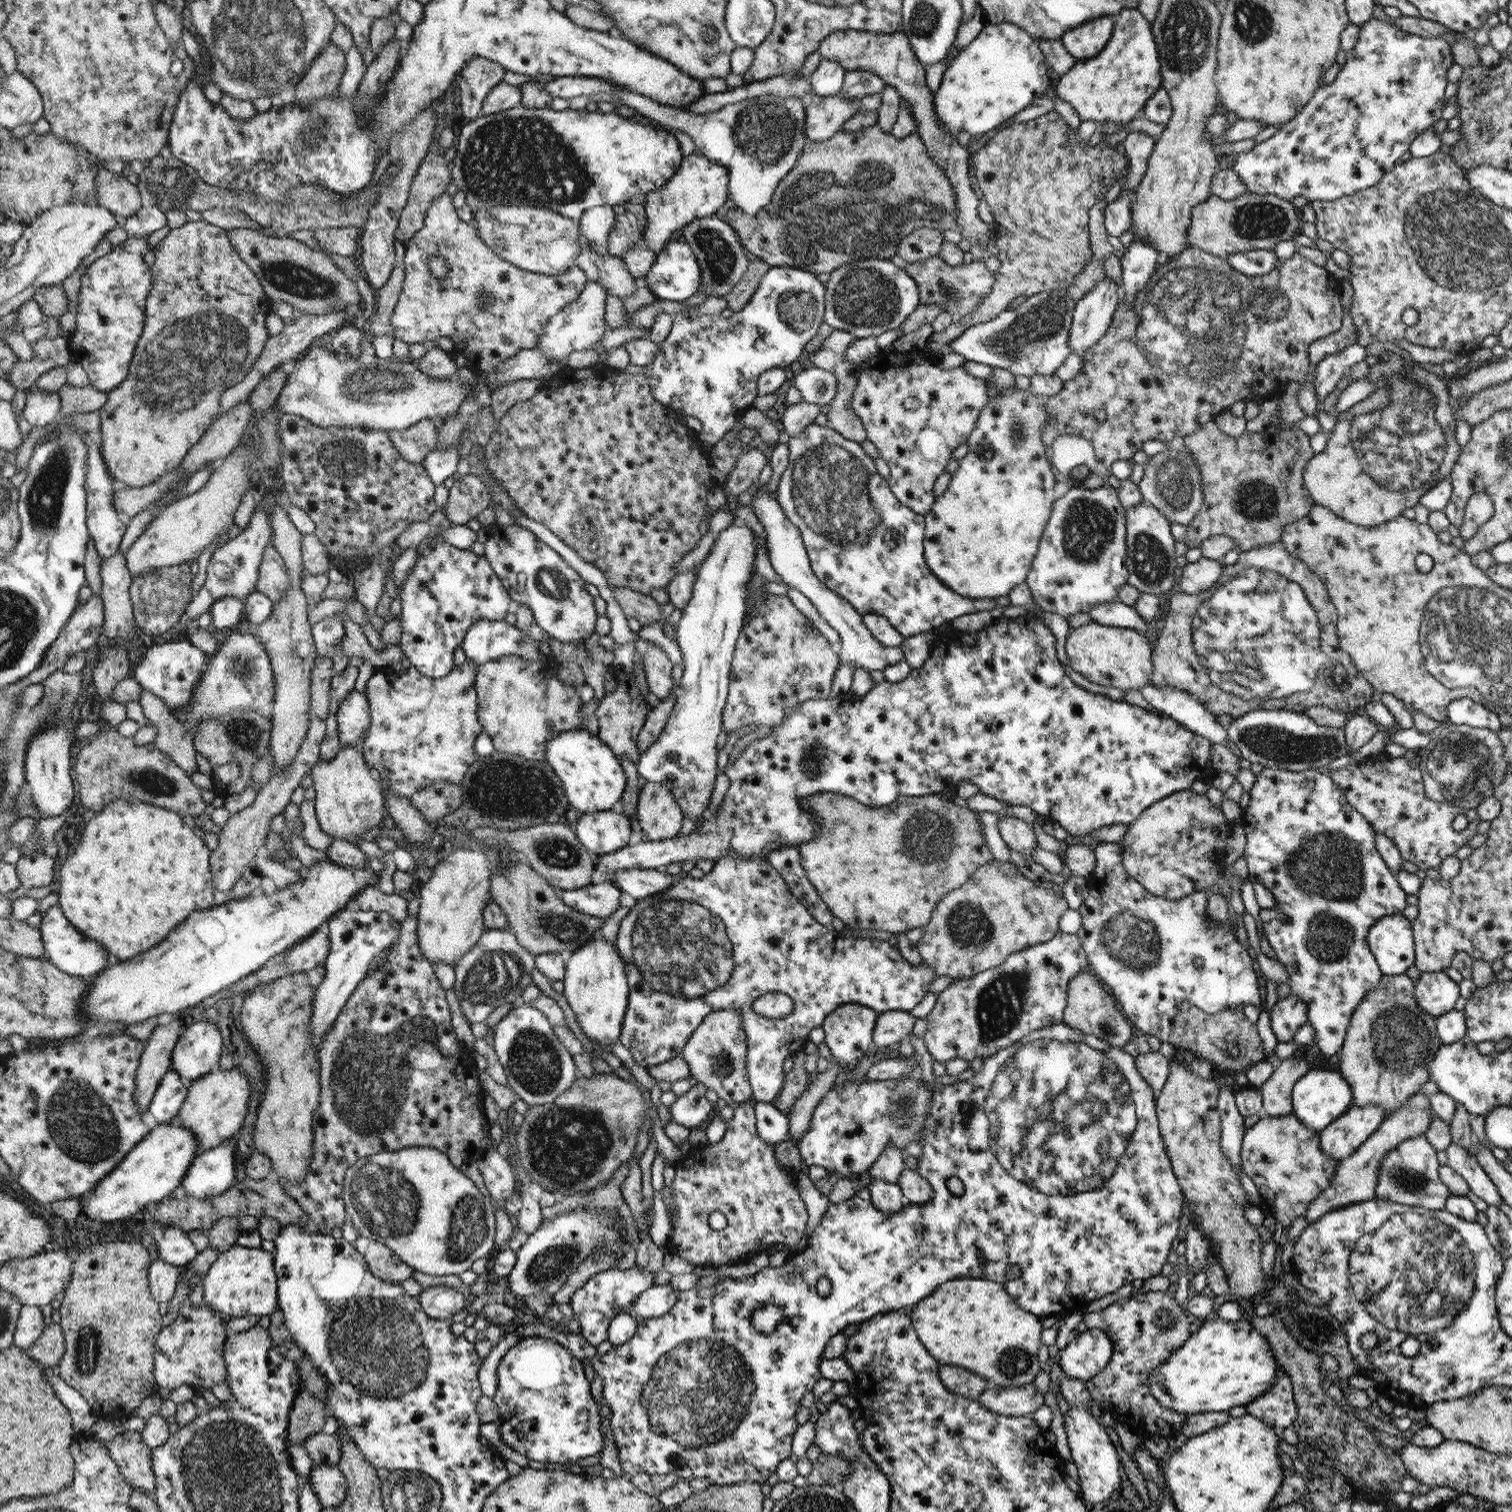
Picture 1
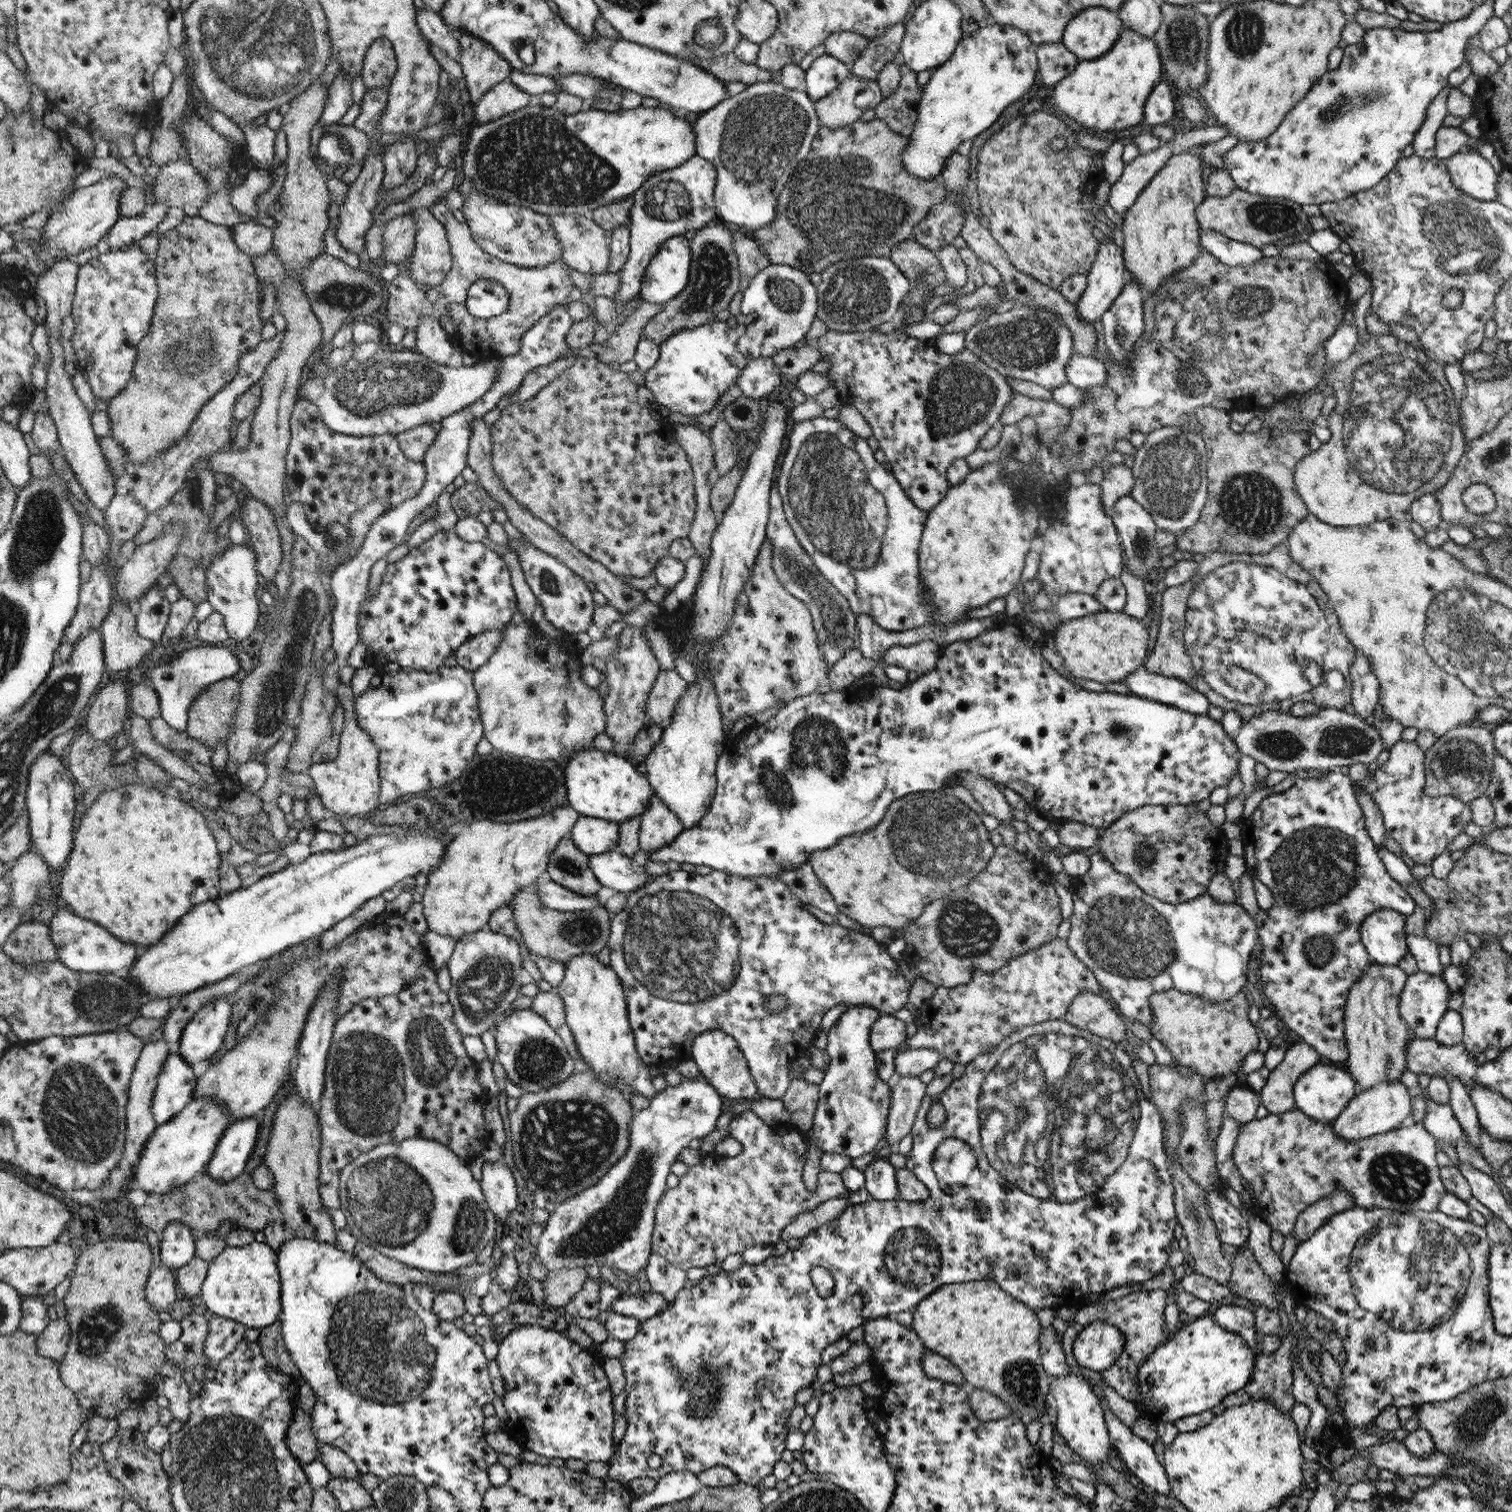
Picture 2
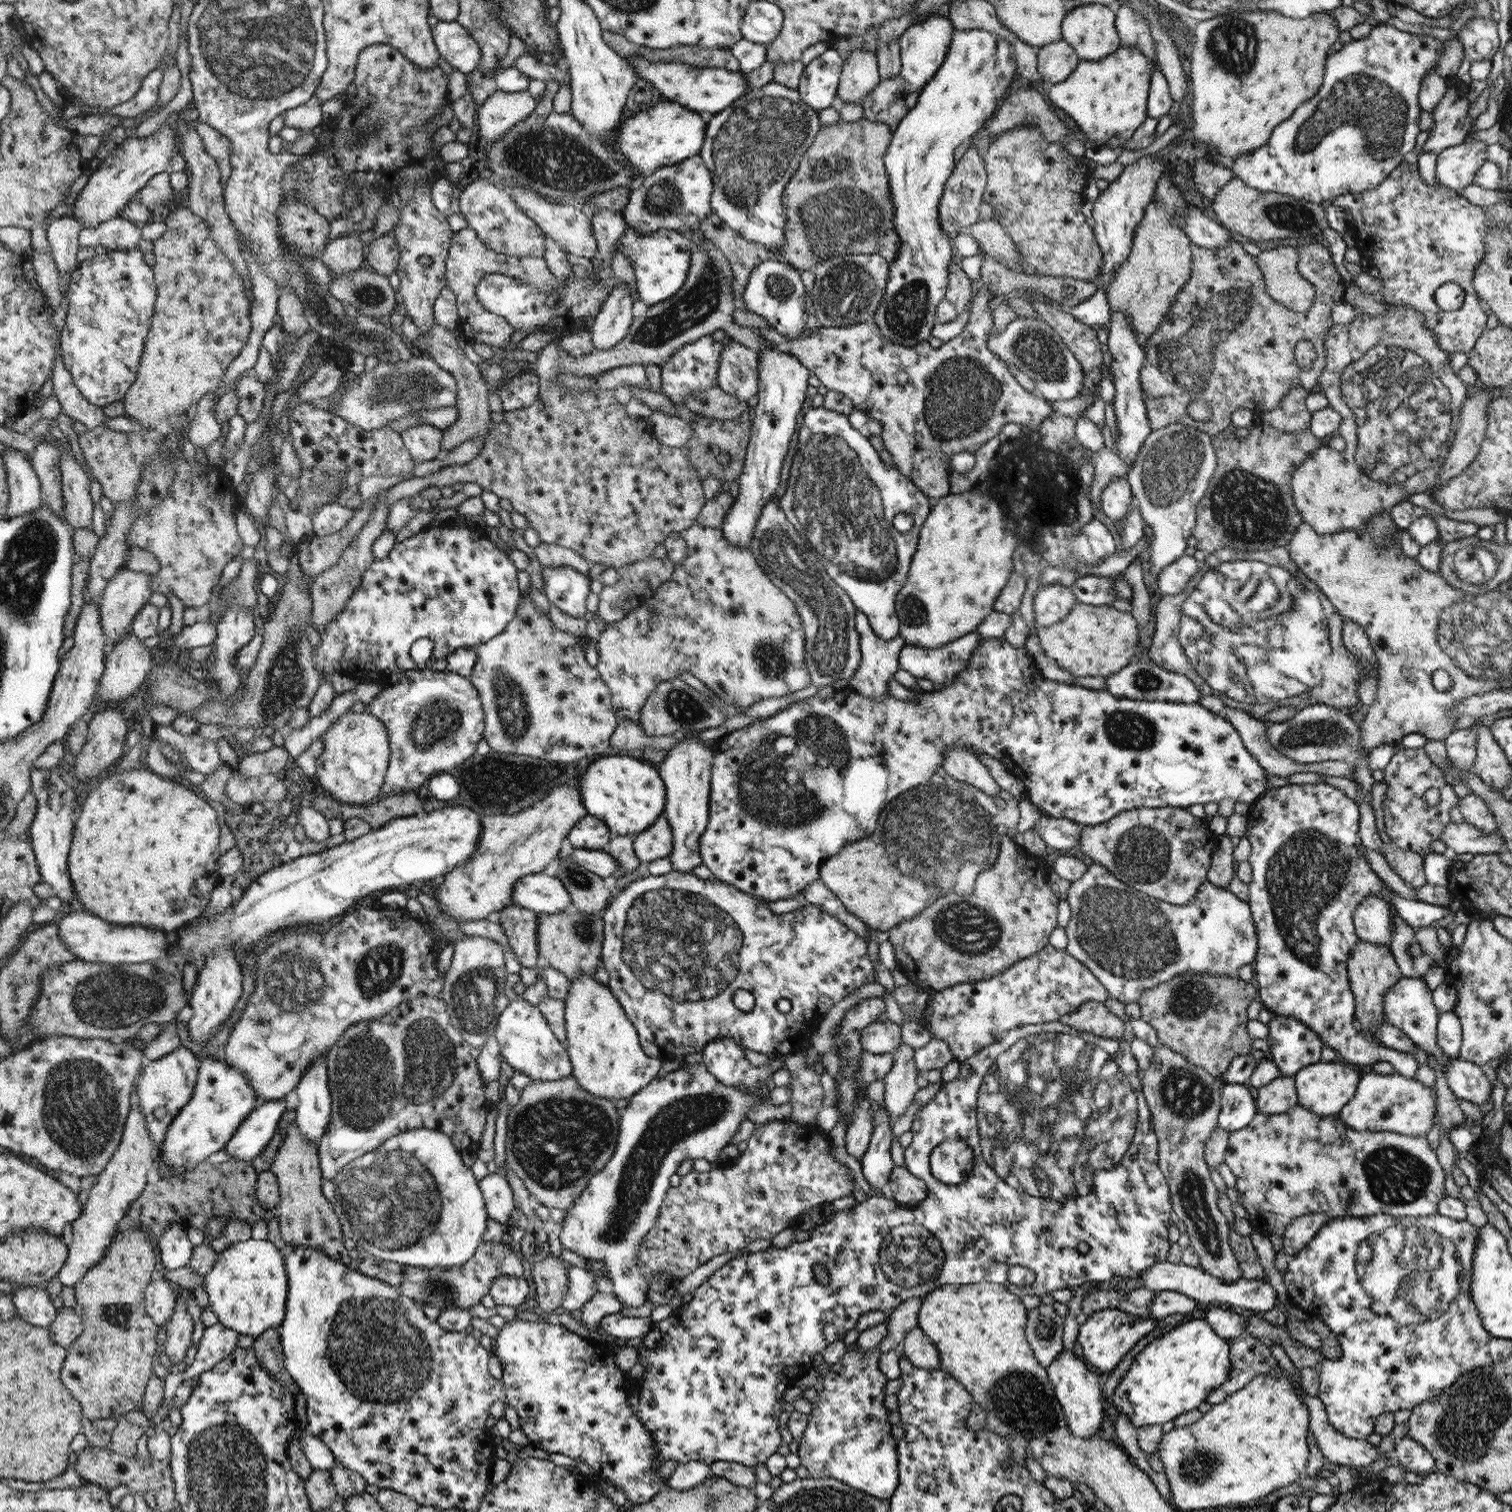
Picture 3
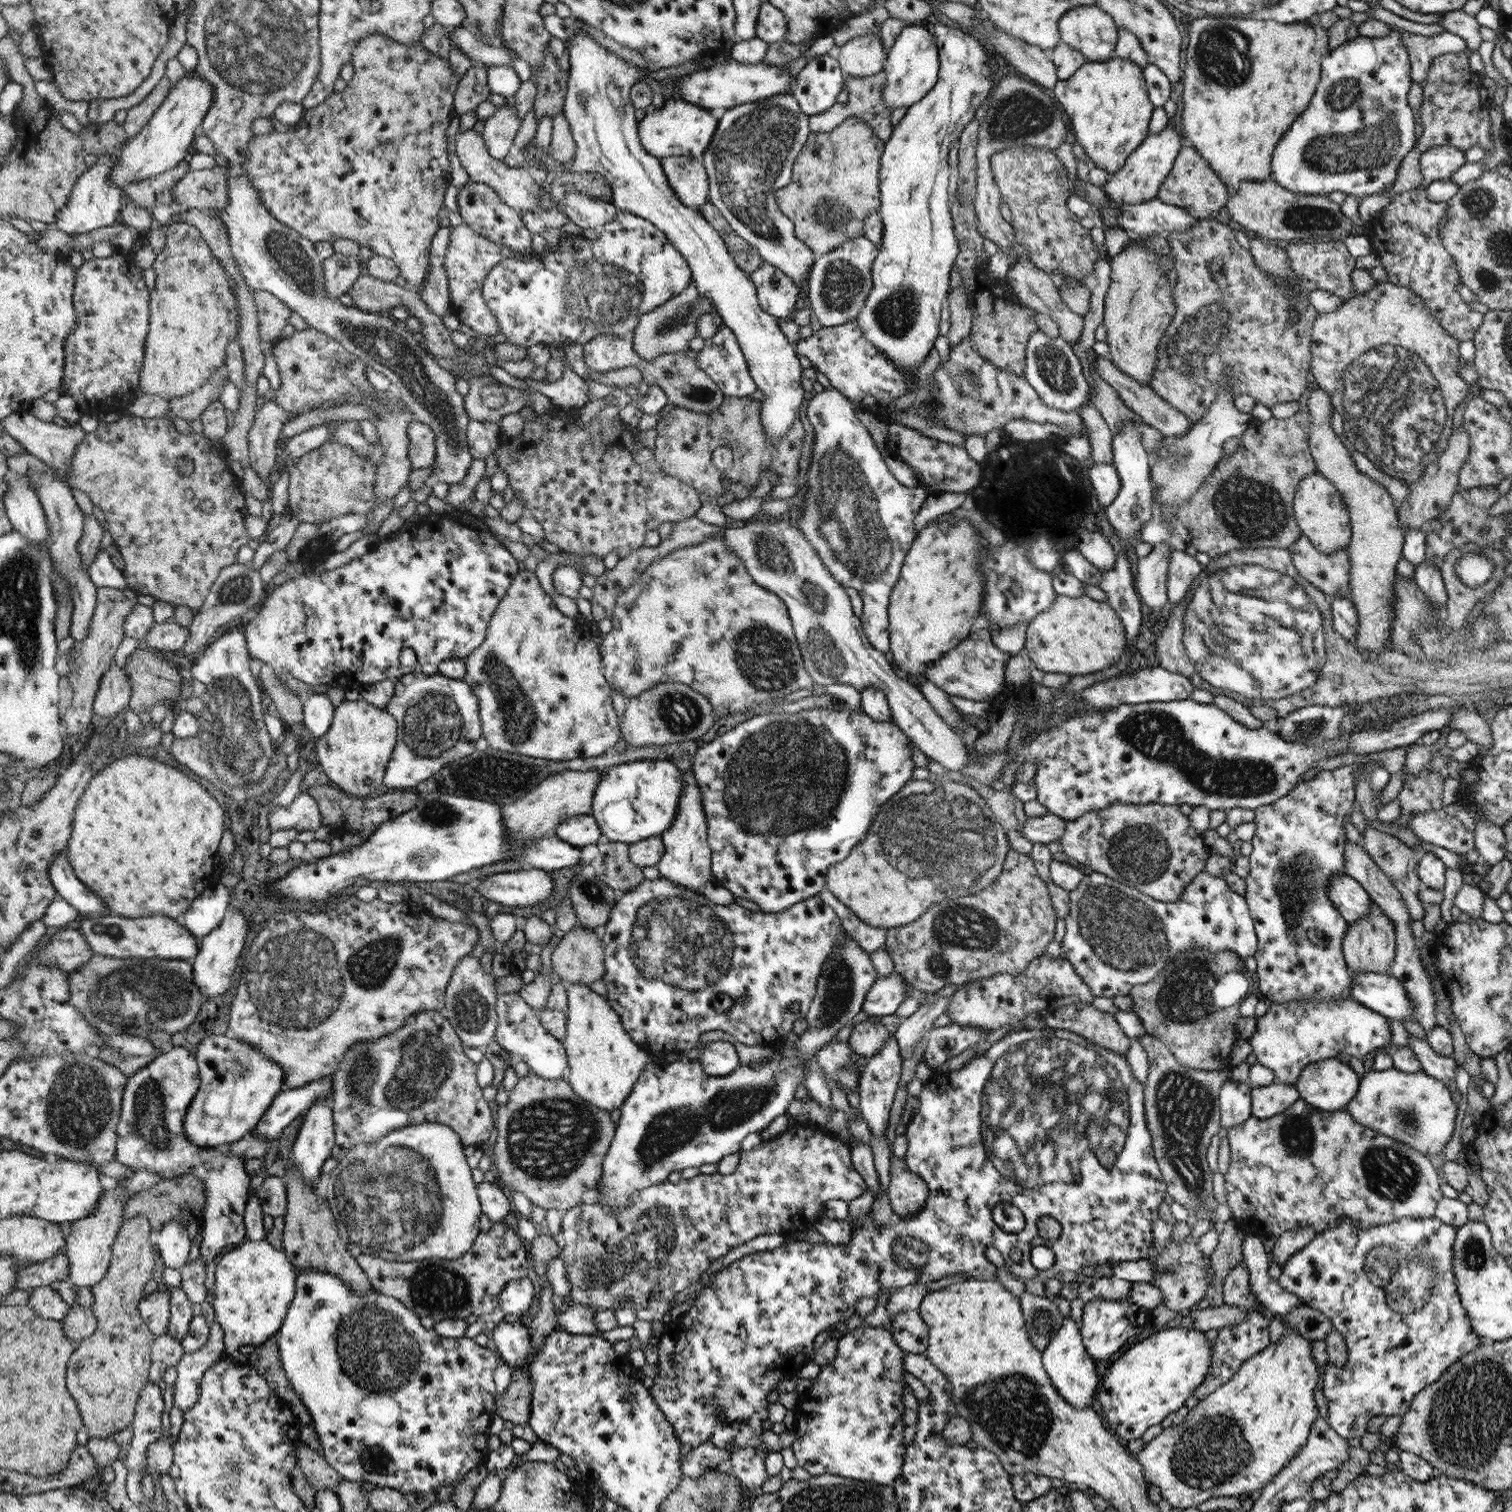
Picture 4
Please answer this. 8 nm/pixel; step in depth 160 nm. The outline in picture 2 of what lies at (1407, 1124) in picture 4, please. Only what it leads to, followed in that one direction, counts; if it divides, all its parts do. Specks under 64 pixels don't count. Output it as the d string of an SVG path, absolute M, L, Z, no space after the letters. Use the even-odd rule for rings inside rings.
M1387 1080L1358 1092L1338 1118L1331 1121L1334 1134L1344 1140L1362 1140L1412 1123L1413 1098L1407 1093L1409 1087L1402 1082Z

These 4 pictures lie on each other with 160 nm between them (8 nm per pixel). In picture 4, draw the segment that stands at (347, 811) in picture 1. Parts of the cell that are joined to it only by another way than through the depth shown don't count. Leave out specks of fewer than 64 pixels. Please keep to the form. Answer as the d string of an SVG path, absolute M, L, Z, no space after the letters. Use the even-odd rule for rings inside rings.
M362 698L355 702L346 700L335 708L328 732L316 740L317 763L333 786L337 786L343 794L368 797L380 788L398 737L398 724L386 710L378 709Z

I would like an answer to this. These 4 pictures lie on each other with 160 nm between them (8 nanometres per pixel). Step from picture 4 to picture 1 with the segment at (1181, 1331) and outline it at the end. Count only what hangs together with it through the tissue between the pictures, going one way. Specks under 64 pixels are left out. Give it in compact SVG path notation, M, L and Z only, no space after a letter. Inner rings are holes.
M1203 1320L1202 1326L1149 1376L1149 1387L1156 1400L1166 1408L1186 1415L1227 1412L1234 1406L1246 1406L1271 1390L1277 1379L1277 1360L1268 1339L1247 1320L1226 1322Z

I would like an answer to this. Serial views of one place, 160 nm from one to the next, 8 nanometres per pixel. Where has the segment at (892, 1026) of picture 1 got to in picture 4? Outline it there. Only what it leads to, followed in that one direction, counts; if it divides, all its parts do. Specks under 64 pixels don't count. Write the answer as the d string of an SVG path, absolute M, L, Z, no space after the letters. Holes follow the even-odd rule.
M861 1017L855 1020L853 1025L854 1029L852 1029L848 1040L850 1048L867 1058L883 1050L889 1036L891 1036L891 1028L881 1022L872 1024Z

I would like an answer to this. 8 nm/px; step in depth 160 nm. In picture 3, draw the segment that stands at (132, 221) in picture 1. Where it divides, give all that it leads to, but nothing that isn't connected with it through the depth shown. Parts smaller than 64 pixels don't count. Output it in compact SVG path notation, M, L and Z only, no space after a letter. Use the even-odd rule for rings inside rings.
M119 216L96 228L83 229L79 235L79 247L95 249L100 244L109 251L130 251L139 247L140 239L141 225Z

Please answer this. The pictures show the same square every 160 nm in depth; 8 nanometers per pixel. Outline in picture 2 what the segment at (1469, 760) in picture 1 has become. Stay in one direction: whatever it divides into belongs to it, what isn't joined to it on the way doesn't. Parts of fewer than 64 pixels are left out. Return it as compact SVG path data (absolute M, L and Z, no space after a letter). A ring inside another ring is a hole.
M1461 724L1437 738L1434 745L1424 753L1426 779L1423 791L1428 796L1455 796L1468 805L1487 792L1496 753L1491 727Z

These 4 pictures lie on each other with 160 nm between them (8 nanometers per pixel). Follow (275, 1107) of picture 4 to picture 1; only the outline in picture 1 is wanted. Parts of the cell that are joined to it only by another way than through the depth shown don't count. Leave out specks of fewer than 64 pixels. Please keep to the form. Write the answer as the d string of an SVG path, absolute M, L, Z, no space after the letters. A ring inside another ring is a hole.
M230 1138L216 1148L205 1150L195 1156L182 1184L188 1197L218 1197L233 1186L236 1182L234 1146L234 1138Z

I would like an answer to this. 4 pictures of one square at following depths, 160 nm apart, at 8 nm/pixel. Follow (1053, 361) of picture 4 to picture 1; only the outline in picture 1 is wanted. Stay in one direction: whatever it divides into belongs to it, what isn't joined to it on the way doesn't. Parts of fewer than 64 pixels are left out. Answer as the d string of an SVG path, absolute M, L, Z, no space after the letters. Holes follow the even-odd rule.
M1066 289L1040 292L1028 297L1026 302L1015 309L1007 308L993 317L993 320L970 326L947 345L962 355L966 362L982 364L992 369L1006 369L1014 376L1022 374L1032 378L1034 375L1054 375L1054 371L1071 354L1068 337L1076 303L1068 296Z

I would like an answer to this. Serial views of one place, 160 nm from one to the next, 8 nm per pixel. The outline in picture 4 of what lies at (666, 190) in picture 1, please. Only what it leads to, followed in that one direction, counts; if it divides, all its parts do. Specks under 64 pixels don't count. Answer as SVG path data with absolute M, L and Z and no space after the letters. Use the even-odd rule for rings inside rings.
M670 156L660 159L669 187L680 202L696 209L707 203L710 195L710 180L706 166L697 157ZM600 335L583 344L584 362L592 371L605 373L609 370L634 366L641 369L644 359L634 353L630 338Z

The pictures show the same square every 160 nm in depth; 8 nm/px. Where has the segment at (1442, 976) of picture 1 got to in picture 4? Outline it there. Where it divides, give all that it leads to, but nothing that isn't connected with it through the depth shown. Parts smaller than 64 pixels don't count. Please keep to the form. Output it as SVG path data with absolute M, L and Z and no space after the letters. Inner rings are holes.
M1348 970L1353 985L1350 989L1350 999L1358 1004L1363 1004L1371 1008L1374 1012L1379 1012L1387 1019L1413 1020L1415 1008L1413 1000L1405 991L1400 980L1396 980L1390 974L1358 973L1352 975Z

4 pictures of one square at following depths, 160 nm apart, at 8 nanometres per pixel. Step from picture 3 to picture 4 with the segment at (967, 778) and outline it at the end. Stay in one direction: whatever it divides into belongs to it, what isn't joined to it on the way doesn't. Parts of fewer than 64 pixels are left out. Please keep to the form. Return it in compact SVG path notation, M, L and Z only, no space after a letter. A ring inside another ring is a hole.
M760 518L749 521L745 527L726 528L724 538L729 551L734 551L747 566L752 579L780 596L791 615L792 624L799 647L802 649L803 663L810 673L815 684L826 686L826 684L850 684L858 692L864 692L864 688L872 685L884 692L888 702L893 723L902 729L908 739L914 743L928 759L940 763L943 768L954 772L962 771L962 767L968 765L967 745L962 738L956 734L948 724L938 715L928 700L924 698L917 687L908 683L890 663L888 655L876 650L864 634L858 616L854 614L851 598L847 588L843 587L838 579L835 579L824 566L819 554L806 540L803 532L790 525L782 518Z

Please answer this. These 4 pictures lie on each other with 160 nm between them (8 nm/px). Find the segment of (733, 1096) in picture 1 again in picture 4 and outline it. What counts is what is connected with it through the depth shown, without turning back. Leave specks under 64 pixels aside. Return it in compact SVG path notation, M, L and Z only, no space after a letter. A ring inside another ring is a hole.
M727 1041L706 1044L702 1059L698 1061L702 1064L704 1072L712 1076L731 1075L740 1065L734 1045Z

